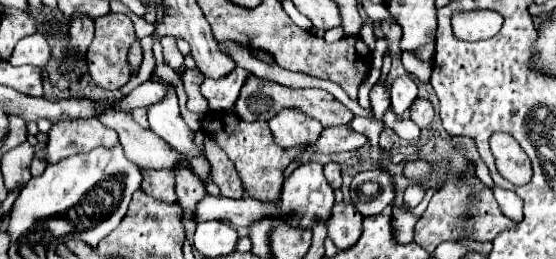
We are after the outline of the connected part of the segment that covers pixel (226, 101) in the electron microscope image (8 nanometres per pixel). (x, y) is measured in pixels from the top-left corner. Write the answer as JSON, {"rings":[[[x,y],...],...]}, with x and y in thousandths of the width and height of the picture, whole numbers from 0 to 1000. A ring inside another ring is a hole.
{"rings":[[[424,255],[414,286],[406,286],[406,301],[371,301],[360,355],[374,386],[378,425],[414,425],[446,286],[446,270]]]}

